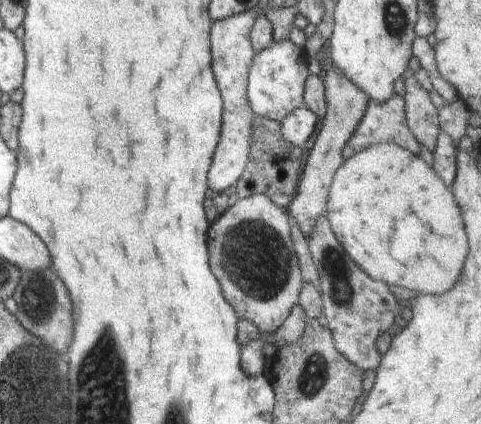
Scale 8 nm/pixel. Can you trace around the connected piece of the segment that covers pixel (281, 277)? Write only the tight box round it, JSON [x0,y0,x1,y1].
[208,193,305,335]

